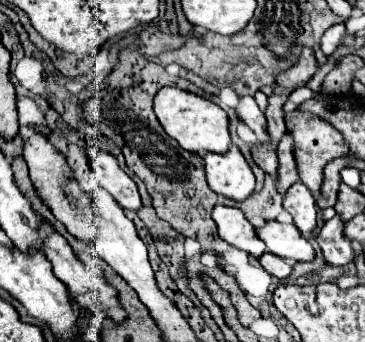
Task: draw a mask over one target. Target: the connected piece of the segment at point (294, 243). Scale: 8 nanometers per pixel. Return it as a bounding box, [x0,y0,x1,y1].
[256,222,314,262]

